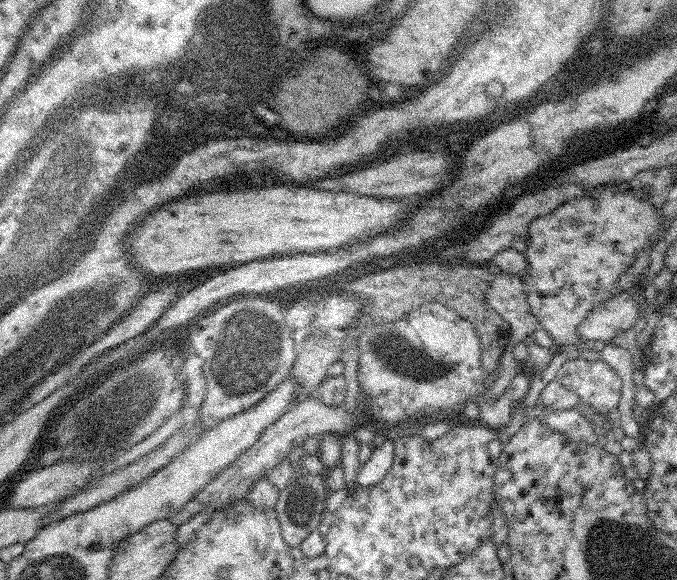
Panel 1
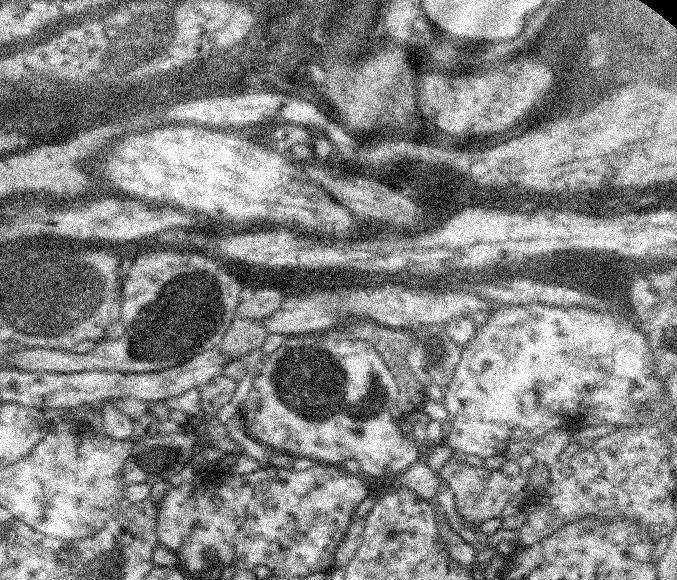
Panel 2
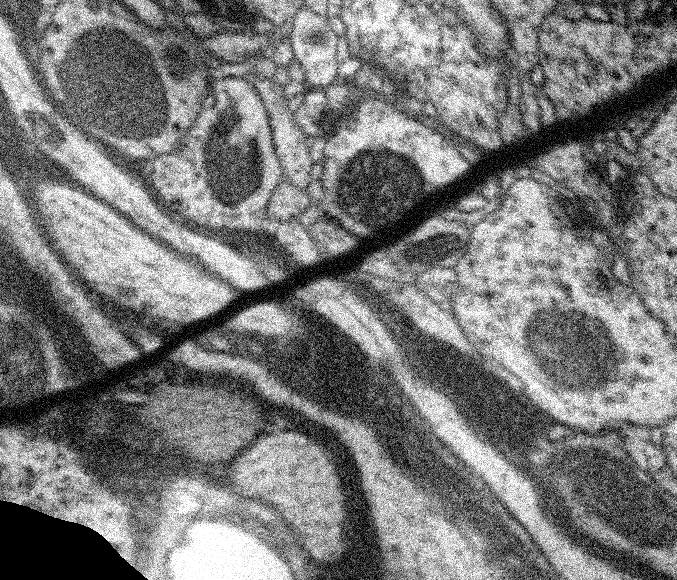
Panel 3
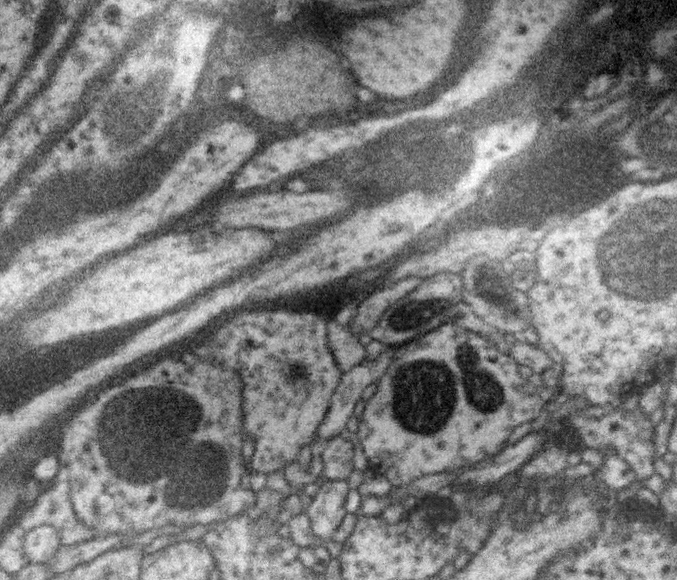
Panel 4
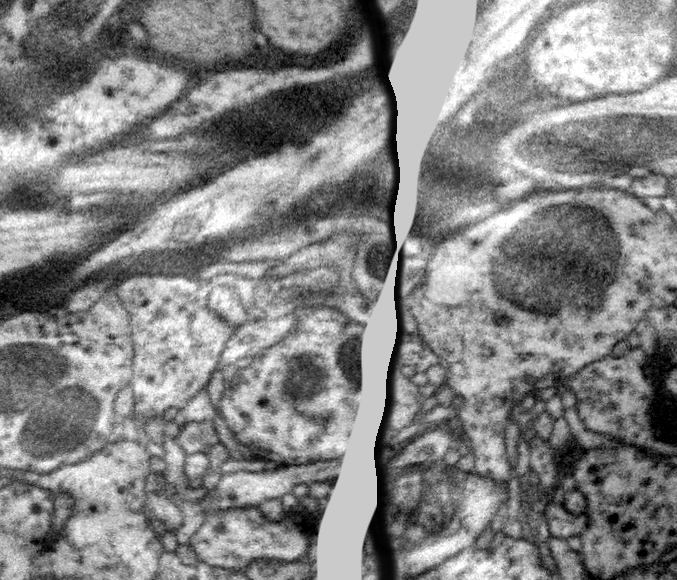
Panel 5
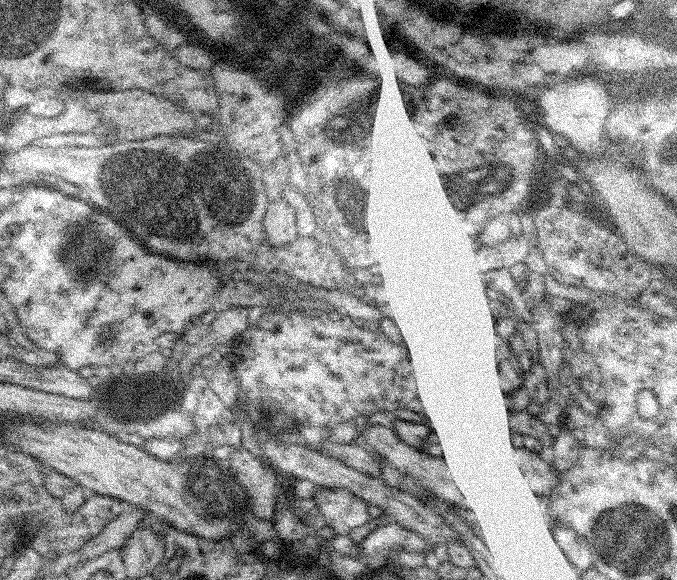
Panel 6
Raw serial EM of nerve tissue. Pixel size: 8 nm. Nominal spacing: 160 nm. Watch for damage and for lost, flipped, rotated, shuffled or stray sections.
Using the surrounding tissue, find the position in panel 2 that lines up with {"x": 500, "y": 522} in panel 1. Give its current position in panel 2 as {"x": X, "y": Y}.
{"x": 340, "y": 569}

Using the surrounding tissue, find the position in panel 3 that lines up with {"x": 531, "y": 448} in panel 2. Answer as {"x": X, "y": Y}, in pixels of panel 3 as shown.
{"x": 590, "y": 237}

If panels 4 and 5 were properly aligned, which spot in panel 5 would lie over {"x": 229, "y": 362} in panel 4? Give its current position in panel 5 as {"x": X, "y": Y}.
{"x": 116, "y": 326}

